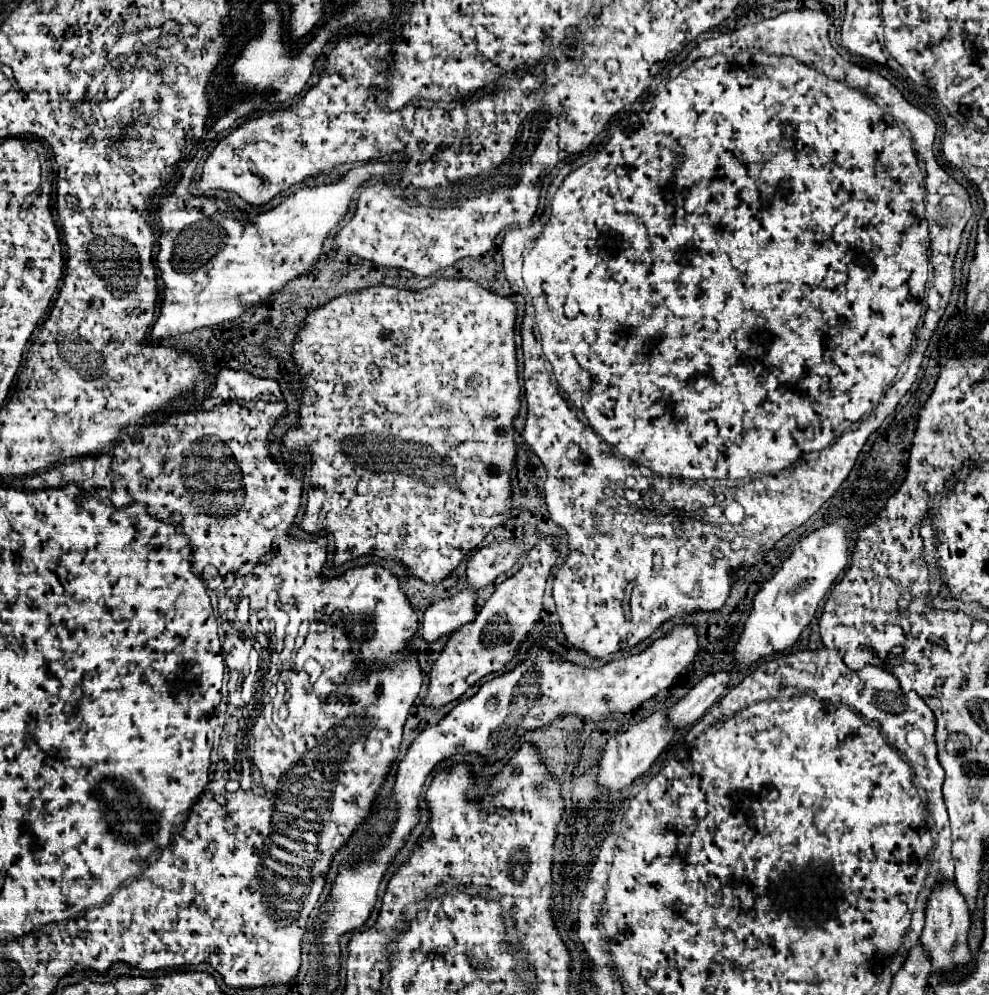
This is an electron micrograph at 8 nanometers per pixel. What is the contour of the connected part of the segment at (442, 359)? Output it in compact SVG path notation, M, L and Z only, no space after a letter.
M442 278L434 286L410 292L390 286L372 286L360 292L344 294L330 300L322 308L314 310L306 318L304 332L298 334L294 342L296 366L302 370L304 396L300 404L298 430L288 432L282 440L286 450L310 450L310 490L306 514L300 528L308 534L328 532L336 538L334 546L334 566L354 560L362 554L374 554L380 558L402 560L414 576L438 584L444 580L464 558L466 552L476 548L484 536L498 524L510 518L510 468L516 456L512 418L520 408L520 382L516 376L516 346L514 346L514 322L516 306L508 298L496 296L484 290L472 280L450 280Z

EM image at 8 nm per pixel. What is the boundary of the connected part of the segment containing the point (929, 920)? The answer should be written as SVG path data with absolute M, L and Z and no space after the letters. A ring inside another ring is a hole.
M940 880L928 896L926 926L920 936L920 940L924 940L924 948L930 952L930 960L936 970L952 970L958 964L970 962L970 952L966 944L968 928L970 928L970 910L964 896L956 888L956 882Z

